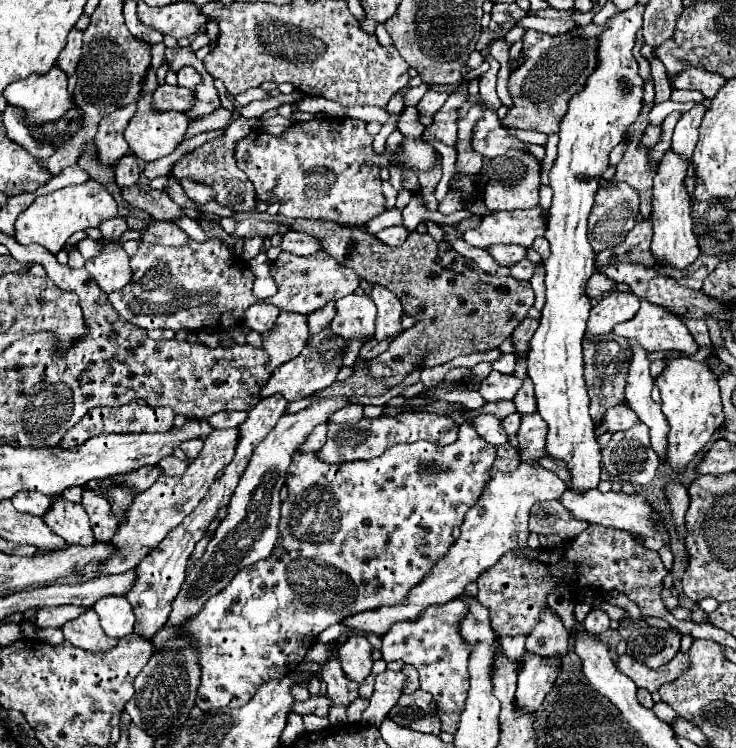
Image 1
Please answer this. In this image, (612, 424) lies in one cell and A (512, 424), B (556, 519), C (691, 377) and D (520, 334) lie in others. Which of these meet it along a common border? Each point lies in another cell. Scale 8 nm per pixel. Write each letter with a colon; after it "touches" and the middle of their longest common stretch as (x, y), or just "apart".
A: apart
B: apart
C: apart
D: apart

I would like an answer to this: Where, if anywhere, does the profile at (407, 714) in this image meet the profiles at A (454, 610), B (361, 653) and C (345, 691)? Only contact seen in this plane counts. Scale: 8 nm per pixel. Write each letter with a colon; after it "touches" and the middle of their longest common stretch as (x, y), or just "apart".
A: touches (437, 705)
B: apart
C: apart

